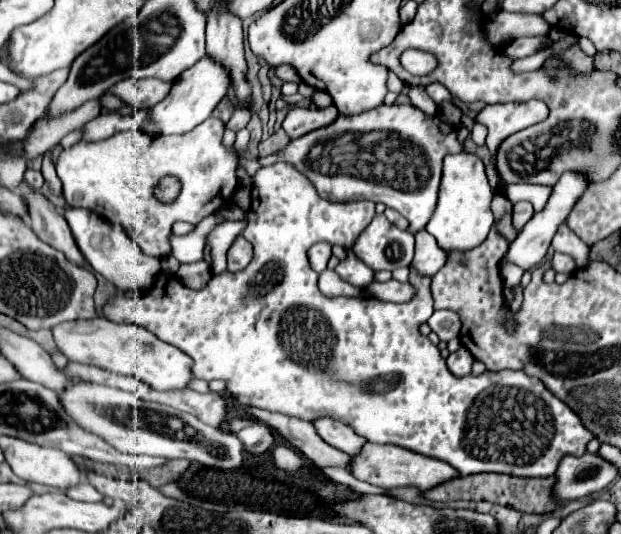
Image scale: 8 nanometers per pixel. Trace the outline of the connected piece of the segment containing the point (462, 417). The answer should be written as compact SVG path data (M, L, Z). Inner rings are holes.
M278 162L272 166L264 166L256 172L254 176L254 188L252 188L252 204L250 210L246 214L248 218L248 226L244 230L246 240L254 246L254 258L250 262L248 268L232 274L232 272L224 272L224 274L214 274L212 280L208 282L208 286L204 290L188 290L184 284L180 284L180 280L172 278L170 274L160 274L160 278L154 282L152 290L148 292L136 292L136 296L124 296L118 294L114 296L106 308L104 314L108 320L112 322L130 322L136 324L140 328L146 328L150 332L154 332L160 340L178 346L182 352L186 352L194 364L192 364L192 372L196 378L202 380L216 380L222 378L228 382L228 392L240 402L240 404L248 404L248 406L256 406L256 408L264 408L264 410L272 410L272 412L280 412L286 416L296 416L300 420L308 420L314 422L316 418L332 418L332 420L340 420L348 426L352 426L356 430L356 434L360 434L362 438L366 438L368 442L376 442L376 444L396 444L400 448L412 450L412 452L420 452L424 456L432 456L438 460L448 462L450 466L454 466L456 470L460 470L462 476L468 474L480 474L480 472L496 472L496 474L508 474L508 476L520 476L520 478L546 478L546 476L554 476L556 474L556 466L560 464L560 458L564 458L564 454L572 454L572 456L580 456L586 452L586 444L590 438L594 438L592 434L588 434L588 430L582 426L580 418L562 402L558 400L540 380L524 374L522 370L500 370L500 372L482 372L480 376L468 374L468 376L454 376L444 358L440 356L440 350L420 334L420 324L424 324L434 308L432 308L432 278L430 276L422 276L418 274L416 268L410 266L410 284L414 286L416 294L410 302L404 304L394 304L394 302L380 302L378 298L328 298L322 296L322 292L316 286L316 272L310 268L308 260L306 260L306 250L310 246L314 246L316 242L326 241L329 244L340 245L344 249L352 248L356 242L356 236L360 236L362 230L366 230L368 222L372 222L374 218L374 204L368 200L362 202L346 202L346 204L336 204L330 200L324 200L318 196L316 188L312 186L312 182L308 182L306 176L302 176L298 170L294 170L290 164Z

